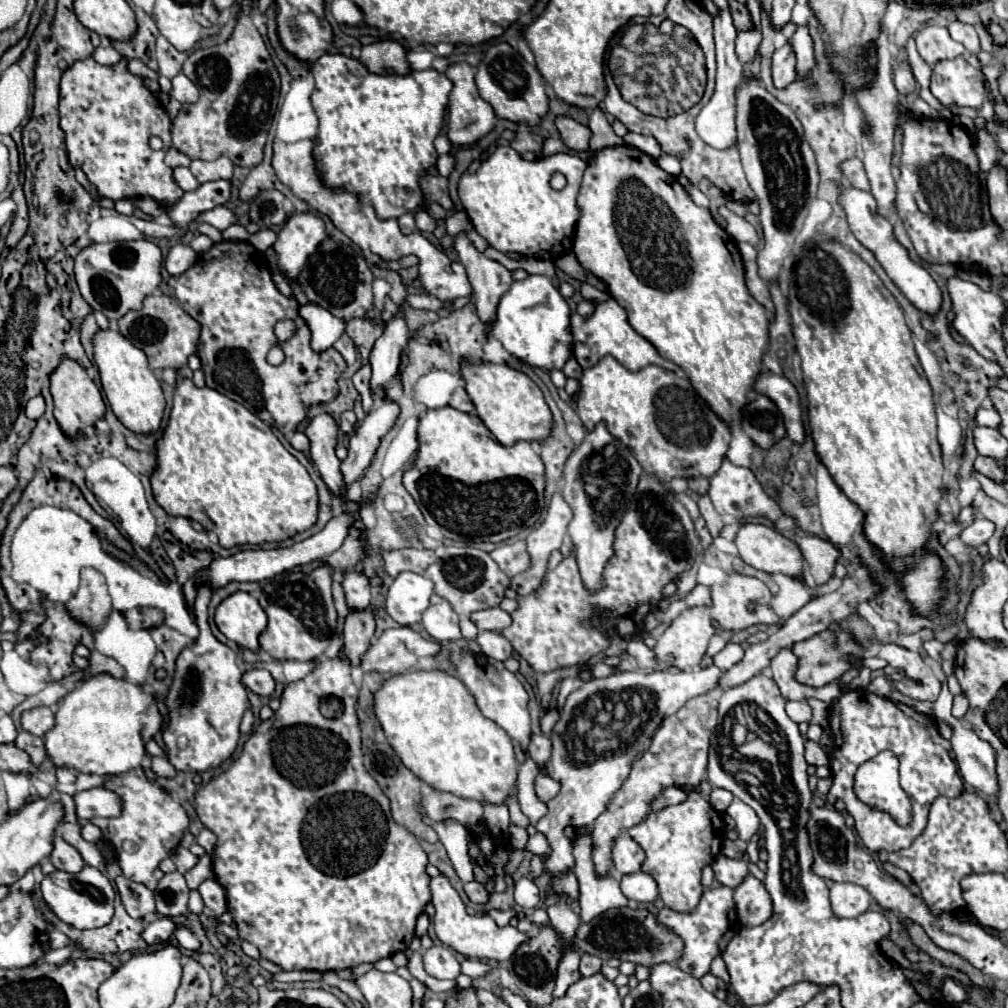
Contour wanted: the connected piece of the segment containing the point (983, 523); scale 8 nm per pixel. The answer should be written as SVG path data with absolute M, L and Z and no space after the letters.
M976 518L970 526L966 526L960 534L960 540L972 548L978 548L980 544L984 544L990 536L994 534L994 524L986 518Z

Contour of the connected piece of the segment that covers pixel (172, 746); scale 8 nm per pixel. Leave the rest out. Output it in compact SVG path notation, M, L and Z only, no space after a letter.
M206 580L198 586L198 596L194 602L196 622L200 626L200 636L194 646L180 652L176 660L174 684L166 694L168 706L168 726L164 728L164 744L168 748L168 762L182 772L206 772L220 768L226 762L240 740L240 720L244 710L250 706L246 688L242 686L242 672L236 664L236 654L220 644L208 626L206 608L212 590Z

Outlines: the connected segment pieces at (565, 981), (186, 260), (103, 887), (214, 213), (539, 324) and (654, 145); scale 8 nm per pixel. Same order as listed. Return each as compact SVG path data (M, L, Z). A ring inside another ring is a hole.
M576 950L564 952L560 966L558 966L558 974L556 974L554 998L562 998L566 994L566 990L570 988L570 984L574 984L582 978L582 974L578 972L578 960L580 960L580 954Z
M176 244L170 252L168 252L168 258L164 262L166 270L170 276L180 276L182 272L186 272L188 268L194 266L194 260L198 258L198 254L186 246L186 244Z
M84 866L78 874L68 874L68 872L60 872L56 870L50 876L44 876L42 880L42 896L46 900L46 904L50 906L50 910L66 924L78 928L78 930L90 930L90 928L100 928L104 924L108 924L114 916L114 888L110 884L110 880L98 872L96 868ZM52 878L56 880L70 880L70 886L58 886L52 882Z
M216 206L214 210L202 212L202 214L196 218L196 222L198 222L198 224L200 224L200 222L206 222L206 224L218 228L218 230L224 230L224 228L228 228L230 224L236 222L236 216L234 216L232 210L228 210L228 208L224 208L224 206Z
M528 276L524 280L512 282L510 290L500 298L498 318L490 326L490 332L502 342L502 346L516 358L524 362L554 370L562 368L570 358L572 334L566 330L570 324L570 308L560 292L552 286L546 276Z
M628 132L628 134L624 136L624 142L626 142L628 146L634 146L634 148L638 148L638 150L650 154L652 158L660 158L660 156L662 156L662 146L660 146L660 142L658 142L656 138L652 138L652 136L642 136L642 134L636 134L636 132Z

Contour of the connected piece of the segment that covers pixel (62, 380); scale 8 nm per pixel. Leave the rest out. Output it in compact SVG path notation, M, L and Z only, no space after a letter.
M62 358L58 368L50 374L50 394L54 398L54 416L68 436L78 434L88 424L96 424L96 420L104 416L106 406L102 402L98 386L90 380L86 370L76 360Z

